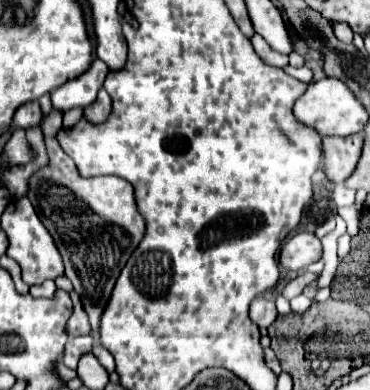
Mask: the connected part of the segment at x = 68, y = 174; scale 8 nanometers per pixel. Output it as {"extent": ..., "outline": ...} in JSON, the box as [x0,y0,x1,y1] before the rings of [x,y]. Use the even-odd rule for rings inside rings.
{"extent":[28,110,144,346],"outline":[[[52,110],[42,120],[48,164],[28,178],[28,200],[32,202],[38,218],[42,220],[62,254],[66,276],[72,282],[90,318],[94,346],[100,346],[100,318],[110,300],[120,270],[142,240],[144,224],[142,216],[138,216],[138,210],[134,208],[134,190],[126,180],[118,176],[80,176],[72,158],[62,152],[54,138],[62,126],[62,116],[64,112]]]}

